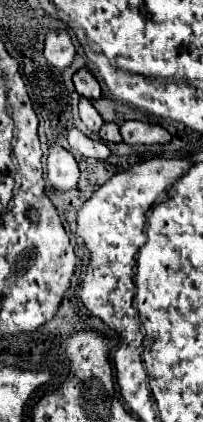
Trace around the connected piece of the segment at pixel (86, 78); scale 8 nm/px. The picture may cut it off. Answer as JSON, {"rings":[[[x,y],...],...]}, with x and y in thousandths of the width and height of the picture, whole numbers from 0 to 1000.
{"rings":[[[404,161],[384,166],[365,180],[355,180],[355,194],[374,204],[374,218],[433,237],[483,237],[502,223],[493,223],[493,199],[483,190],[433,171],[433,161]]]}

